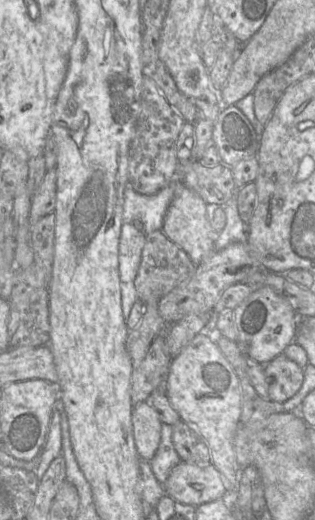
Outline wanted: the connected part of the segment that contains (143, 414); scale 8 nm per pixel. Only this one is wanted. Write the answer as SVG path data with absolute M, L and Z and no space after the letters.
M139 402L132 410L133 435L140 458L150 461L161 438L161 425L156 411L146 402Z

